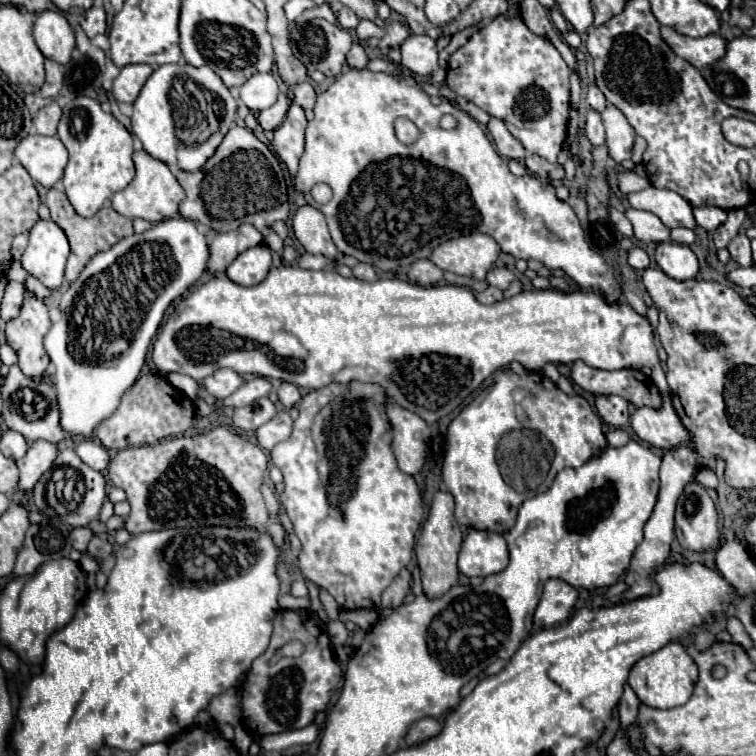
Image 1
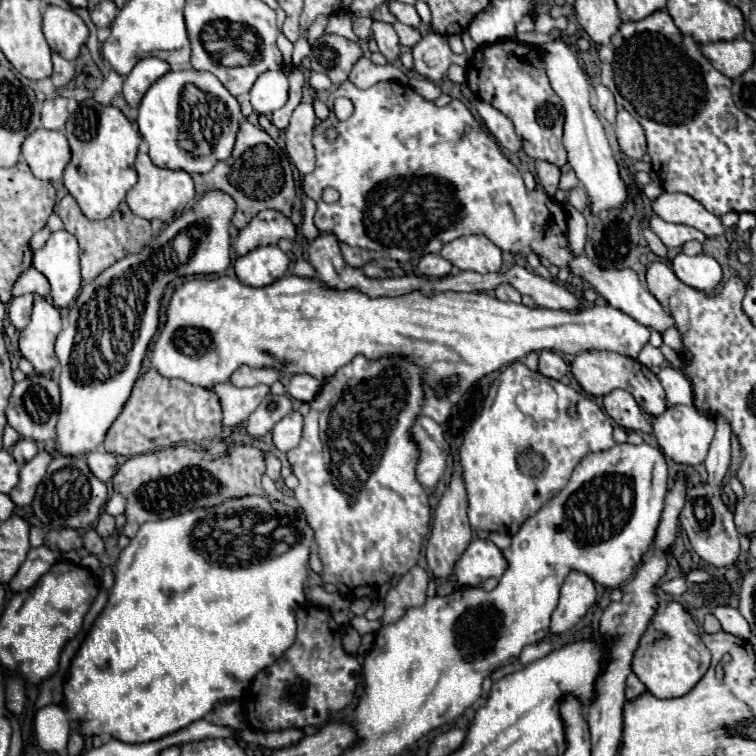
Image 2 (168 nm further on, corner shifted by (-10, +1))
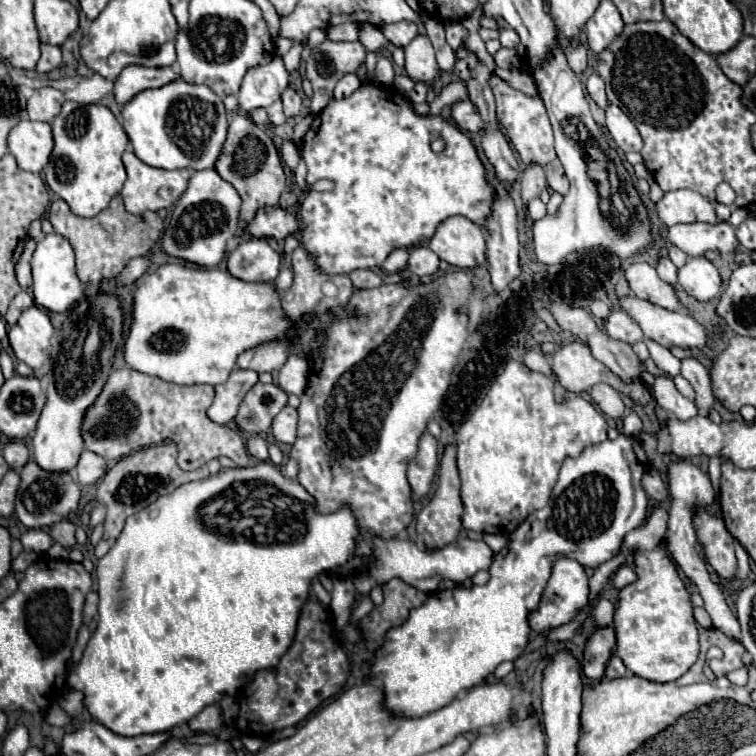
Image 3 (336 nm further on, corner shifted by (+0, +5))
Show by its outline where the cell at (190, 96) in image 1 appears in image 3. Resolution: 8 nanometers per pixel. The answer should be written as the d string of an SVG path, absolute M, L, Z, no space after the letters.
M176 79L158 89L144 89L124 109L124 131L140 161L160 169L210 169L226 141L226 109L222 99L208 85Z

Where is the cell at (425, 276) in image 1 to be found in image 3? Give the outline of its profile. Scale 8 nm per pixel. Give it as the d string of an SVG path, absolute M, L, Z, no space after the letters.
M420 245L414 247L410 251L410 259L408 259L408 267L412 273L416 273L418 277L430 277L438 271L438 255L434 255L434 251L430 251L430 247Z

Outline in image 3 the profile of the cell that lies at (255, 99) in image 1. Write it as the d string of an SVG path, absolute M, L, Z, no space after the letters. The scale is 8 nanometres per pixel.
M274 57L266 65L252 67L242 81L238 101L244 111L258 107L270 107L280 99L280 93L288 87L288 71L282 65L280 57Z

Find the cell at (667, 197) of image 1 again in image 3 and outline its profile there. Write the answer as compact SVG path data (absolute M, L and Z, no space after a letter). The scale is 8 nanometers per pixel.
M676 189L664 193L664 197L656 203L658 217L670 227L676 223L716 223L714 207L702 199L696 191L690 189Z

